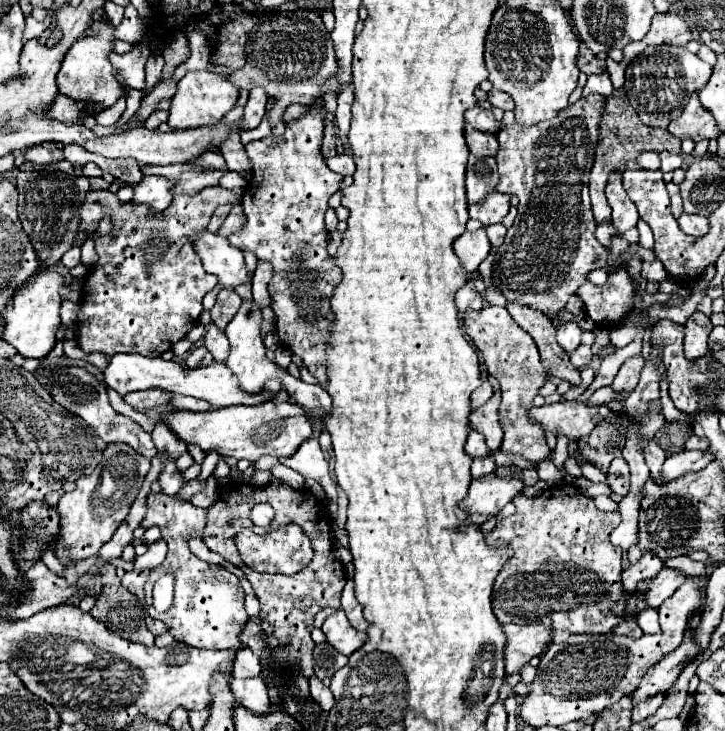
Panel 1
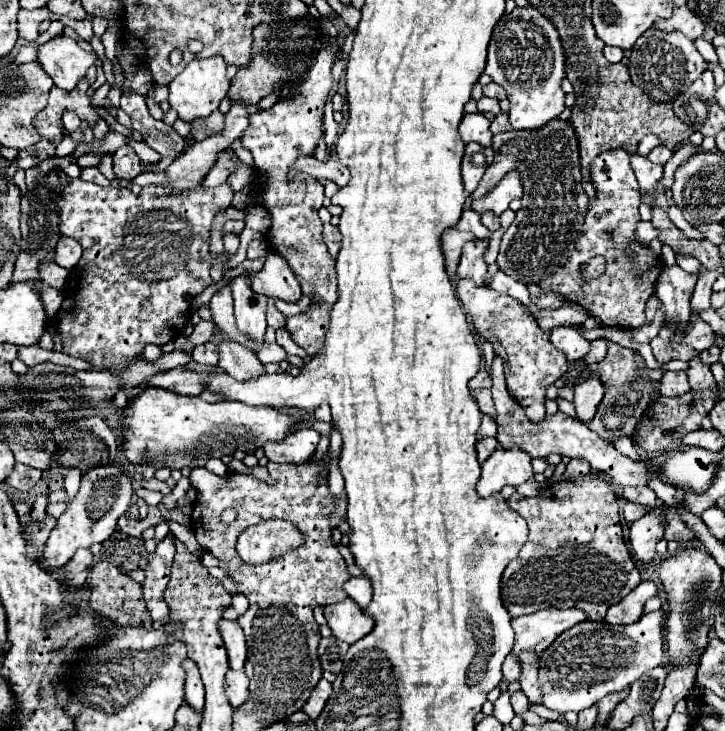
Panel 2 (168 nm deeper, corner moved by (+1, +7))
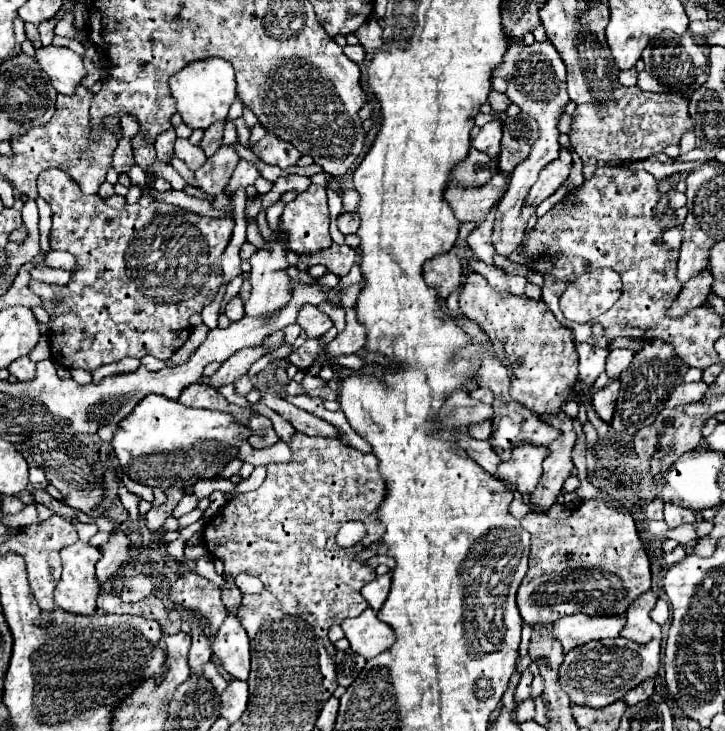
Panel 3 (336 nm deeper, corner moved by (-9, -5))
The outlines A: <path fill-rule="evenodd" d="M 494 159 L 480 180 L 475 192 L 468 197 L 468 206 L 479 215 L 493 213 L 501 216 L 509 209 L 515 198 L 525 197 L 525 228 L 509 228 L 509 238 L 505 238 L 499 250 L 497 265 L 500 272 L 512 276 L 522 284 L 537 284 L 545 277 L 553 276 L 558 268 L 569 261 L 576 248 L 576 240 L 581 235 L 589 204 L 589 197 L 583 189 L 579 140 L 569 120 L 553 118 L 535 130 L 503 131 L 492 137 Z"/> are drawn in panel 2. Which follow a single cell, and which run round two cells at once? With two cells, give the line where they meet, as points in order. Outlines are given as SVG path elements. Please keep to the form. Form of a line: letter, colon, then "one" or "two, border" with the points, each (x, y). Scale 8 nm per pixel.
A: two, border (522, 196), (520, 177), (514, 170), (511, 170), (493, 187), (468, 204)

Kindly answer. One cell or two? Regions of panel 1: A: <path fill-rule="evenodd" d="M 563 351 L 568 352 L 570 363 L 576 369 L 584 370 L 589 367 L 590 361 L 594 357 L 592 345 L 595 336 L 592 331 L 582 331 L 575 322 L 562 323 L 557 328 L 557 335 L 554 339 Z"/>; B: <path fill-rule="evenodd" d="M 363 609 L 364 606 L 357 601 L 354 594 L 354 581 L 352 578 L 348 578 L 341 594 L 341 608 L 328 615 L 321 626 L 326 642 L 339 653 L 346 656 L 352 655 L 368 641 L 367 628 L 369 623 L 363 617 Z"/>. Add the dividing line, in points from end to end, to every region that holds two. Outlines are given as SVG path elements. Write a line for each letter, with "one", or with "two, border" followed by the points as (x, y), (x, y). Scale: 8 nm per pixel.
A: two, border (583, 331), (580, 334), (580, 342), (577, 347), (568, 352)
B: two, border (341, 607), (349, 622), (358, 630), (366, 632)

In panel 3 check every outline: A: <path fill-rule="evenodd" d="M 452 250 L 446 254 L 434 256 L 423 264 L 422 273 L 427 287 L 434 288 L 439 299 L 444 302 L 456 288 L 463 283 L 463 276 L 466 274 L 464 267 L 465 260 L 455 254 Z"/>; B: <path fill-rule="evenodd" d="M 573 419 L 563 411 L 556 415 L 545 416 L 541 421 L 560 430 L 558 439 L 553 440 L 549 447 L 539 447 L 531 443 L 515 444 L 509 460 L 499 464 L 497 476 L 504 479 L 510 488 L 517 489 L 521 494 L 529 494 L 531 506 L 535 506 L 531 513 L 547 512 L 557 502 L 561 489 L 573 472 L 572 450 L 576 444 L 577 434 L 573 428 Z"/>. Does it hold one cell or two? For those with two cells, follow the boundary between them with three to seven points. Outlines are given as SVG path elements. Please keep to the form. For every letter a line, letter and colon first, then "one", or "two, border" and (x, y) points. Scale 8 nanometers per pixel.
A: one
B: two, border (548, 447), (549, 451), (541, 464), (540, 478), (534, 490), (529, 494)

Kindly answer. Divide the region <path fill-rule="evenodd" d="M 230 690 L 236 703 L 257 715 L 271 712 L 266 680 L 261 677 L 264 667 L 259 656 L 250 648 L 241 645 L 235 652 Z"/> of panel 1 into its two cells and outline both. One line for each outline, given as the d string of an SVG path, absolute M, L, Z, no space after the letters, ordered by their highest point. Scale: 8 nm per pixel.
M241 645L235 652L232 678L252 678L261 676L264 667L260 664L259 656L254 655L250 648Z
M261 676L231 678L228 682L237 704L257 715L271 712L266 680Z

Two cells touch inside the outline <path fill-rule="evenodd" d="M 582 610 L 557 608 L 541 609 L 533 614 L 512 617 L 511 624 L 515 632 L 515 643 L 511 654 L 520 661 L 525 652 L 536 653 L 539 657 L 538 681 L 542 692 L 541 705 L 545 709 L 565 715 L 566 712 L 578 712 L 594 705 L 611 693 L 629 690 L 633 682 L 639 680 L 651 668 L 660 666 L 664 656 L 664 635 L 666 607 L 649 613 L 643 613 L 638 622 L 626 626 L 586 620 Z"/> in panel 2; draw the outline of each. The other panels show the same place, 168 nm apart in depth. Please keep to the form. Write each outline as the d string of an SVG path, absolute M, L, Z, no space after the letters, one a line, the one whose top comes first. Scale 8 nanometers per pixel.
M666 607L643 613L638 622L626 626L586 620L562 632L538 657L538 681L545 709L565 715L594 705L611 693L629 690L651 668L660 666L664 656Z
M557 608L541 609L533 614L512 617L511 624L515 632L515 643L511 654L520 661L525 652L539 655L545 651L562 632L576 627L587 616L582 610Z

